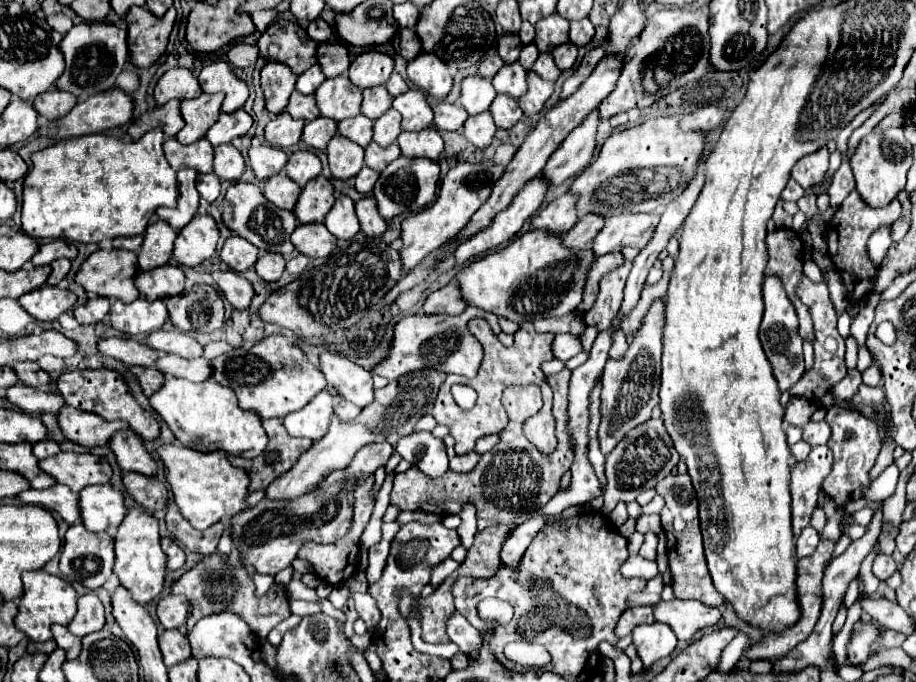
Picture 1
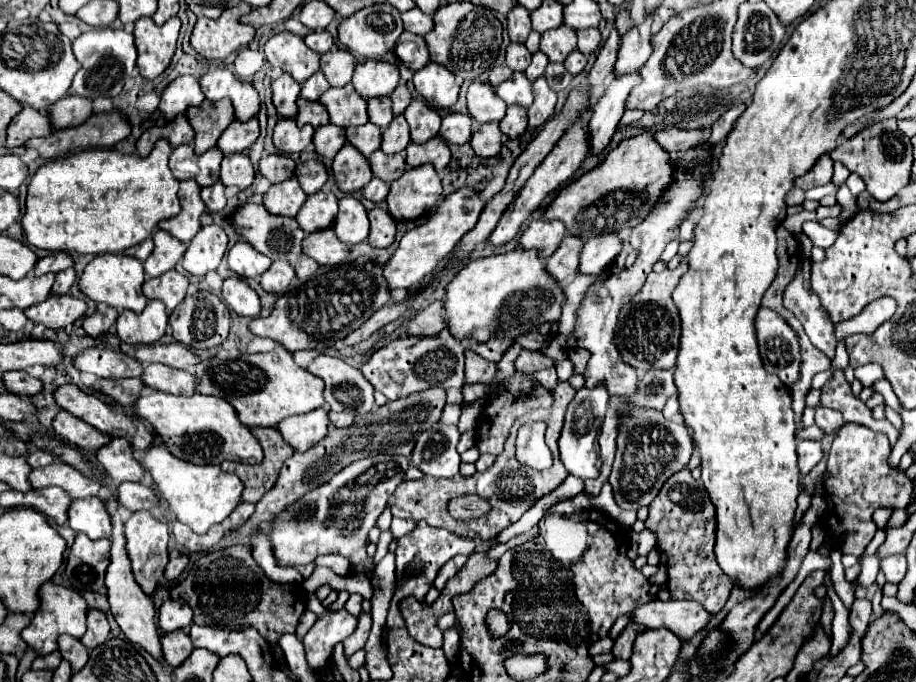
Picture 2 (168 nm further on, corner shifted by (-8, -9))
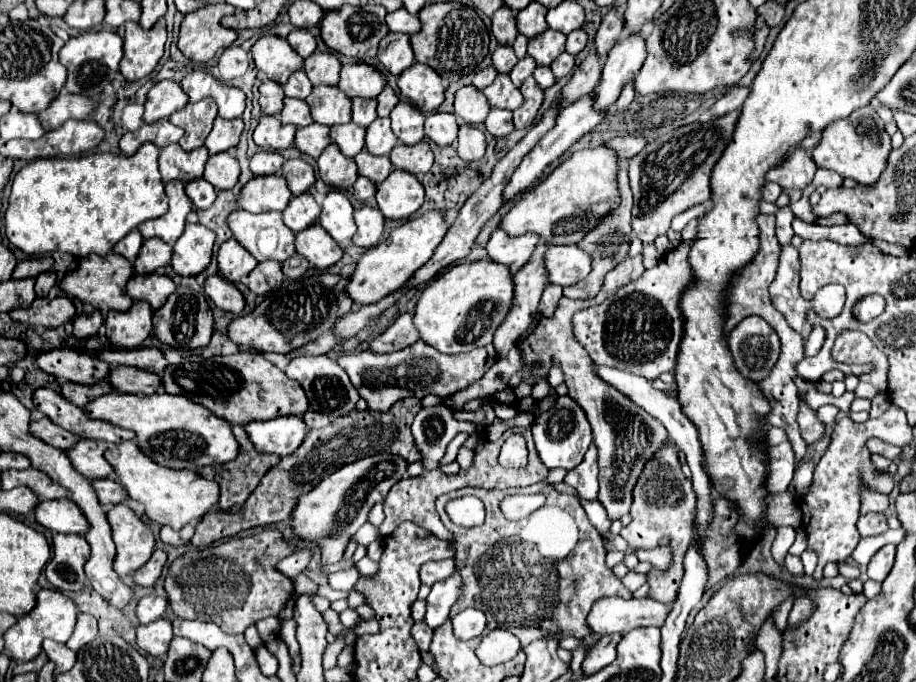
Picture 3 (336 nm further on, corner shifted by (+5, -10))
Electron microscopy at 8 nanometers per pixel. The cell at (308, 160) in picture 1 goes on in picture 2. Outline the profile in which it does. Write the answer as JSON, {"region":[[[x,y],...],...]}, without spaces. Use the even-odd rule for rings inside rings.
{"region":[[[309,159],[309,161],[303,161],[303,163],[299,163],[295,167],[295,177],[301,183],[303,191],[307,195],[313,195],[323,187],[323,183],[327,181],[329,175],[327,175],[327,169],[325,169],[325,165],[321,161]]]}

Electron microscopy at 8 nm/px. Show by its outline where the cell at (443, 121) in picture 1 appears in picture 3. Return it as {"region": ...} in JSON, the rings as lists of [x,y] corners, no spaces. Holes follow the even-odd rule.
{"region":[[[434,112],[426,118],[426,138],[438,146],[450,146],[458,134],[456,116],[450,112]]]}

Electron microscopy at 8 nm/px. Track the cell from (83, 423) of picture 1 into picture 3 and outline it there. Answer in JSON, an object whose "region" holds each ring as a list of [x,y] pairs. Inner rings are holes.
{"region":[[[46,416],[40,418],[40,420],[30,422],[30,434],[34,434],[34,438],[40,438],[42,442],[46,442],[46,444],[50,444],[54,448],[60,448],[60,450],[66,450],[68,446],[76,444],[74,434],[70,434],[68,430],[56,426]]]}

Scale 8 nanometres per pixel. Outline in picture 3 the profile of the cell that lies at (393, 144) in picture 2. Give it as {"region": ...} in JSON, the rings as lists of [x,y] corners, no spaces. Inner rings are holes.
{"region":[[[376,118],[366,128],[366,150],[376,156],[386,156],[398,144],[396,134],[390,128],[390,118]]]}

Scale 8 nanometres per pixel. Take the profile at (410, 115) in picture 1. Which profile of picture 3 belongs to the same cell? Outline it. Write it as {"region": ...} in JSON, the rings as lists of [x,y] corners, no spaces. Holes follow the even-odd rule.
{"region":[[[398,102],[390,112],[392,130],[402,144],[416,144],[424,138],[424,120],[424,112],[408,102]]]}

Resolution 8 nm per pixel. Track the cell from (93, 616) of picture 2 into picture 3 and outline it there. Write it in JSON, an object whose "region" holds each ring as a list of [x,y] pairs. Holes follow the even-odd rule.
{"region":[[[78,614],[78,622],[74,628],[72,638],[66,642],[66,646],[74,652],[78,652],[82,646],[86,646],[88,642],[92,642],[98,634],[98,626],[96,626],[96,618],[90,614]]]}

